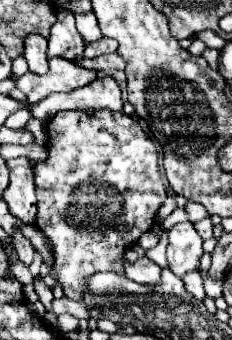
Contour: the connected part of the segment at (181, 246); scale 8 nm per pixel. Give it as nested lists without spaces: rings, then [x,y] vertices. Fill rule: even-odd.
[[[191,222],[175,224],[169,230],[167,260],[169,260],[169,270],[177,278],[183,278],[185,274],[199,270],[199,260],[203,254],[201,244],[203,244],[203,240]]]

